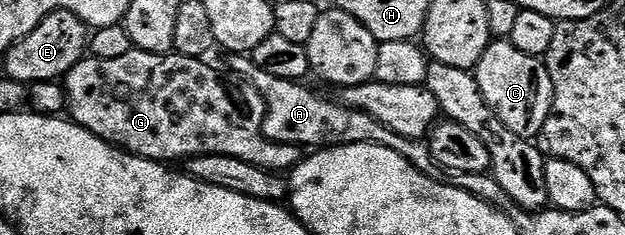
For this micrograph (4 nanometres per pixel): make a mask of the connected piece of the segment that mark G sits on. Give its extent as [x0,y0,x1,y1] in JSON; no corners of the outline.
[63,49,303,171]

